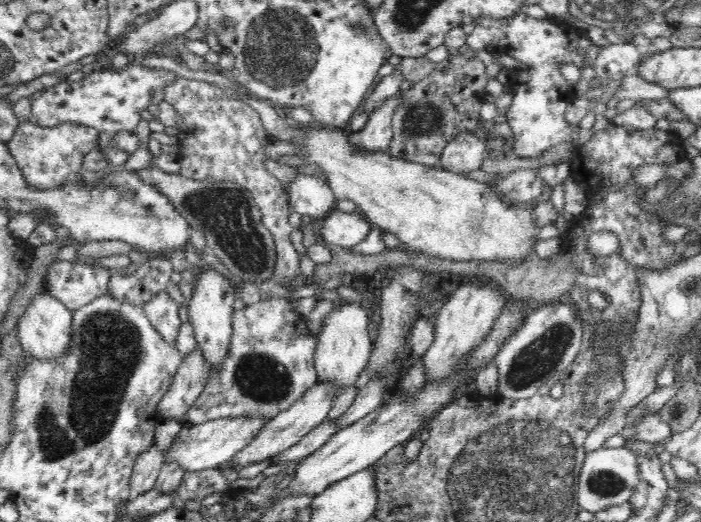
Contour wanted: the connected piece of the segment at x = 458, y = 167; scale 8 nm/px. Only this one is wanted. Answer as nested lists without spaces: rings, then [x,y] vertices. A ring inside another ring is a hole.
[[[462,130],[442,151],[438,167],[462,174],[480,168],[488,141],[480,139],[471,130]]]

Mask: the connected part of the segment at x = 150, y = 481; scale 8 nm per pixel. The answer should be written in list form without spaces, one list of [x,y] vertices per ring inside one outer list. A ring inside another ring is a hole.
[[[154,442],[137,460],[133,467],[130,482],[129,500],[134,500],[140,494],[154,488],[167,454],[160,450]]]

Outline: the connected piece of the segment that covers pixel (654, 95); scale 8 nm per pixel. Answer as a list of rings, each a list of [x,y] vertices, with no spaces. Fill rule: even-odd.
[[[624,76],[617,88],[613,91],[612,97],[616,102],[621,100],[662,100],[668,96],[668,89],[647,82],[638,76]]]

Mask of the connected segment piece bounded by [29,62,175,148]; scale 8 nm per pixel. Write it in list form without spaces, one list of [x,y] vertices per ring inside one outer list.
[[[130,63],[126,70],[111,72],[83,71],[81,79],[72,78],[62,81],[43,91],[39,98],[32,101],[29,121],[38,126],[55,127],[64,123],[76,123],[98,131],[98,148],[110,145],[110,138],[120,130],[136,130],[140,122],[140,112],[150,106],[150,92],[160,90],[164,84],[174,82],[175,74],[158,69],[153,72],[150,68]]]

